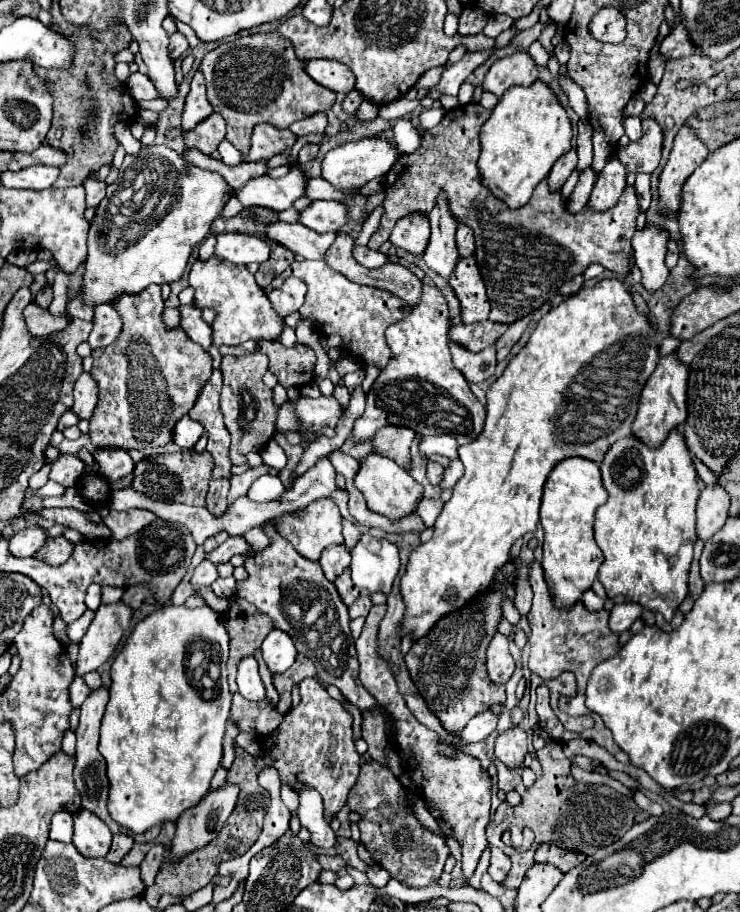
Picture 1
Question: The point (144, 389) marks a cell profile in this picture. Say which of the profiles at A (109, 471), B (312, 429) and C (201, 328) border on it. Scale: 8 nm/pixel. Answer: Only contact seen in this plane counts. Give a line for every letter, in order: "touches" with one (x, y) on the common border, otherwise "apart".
A: touches (111, 446)
B: apart
C: touches (193, 340)

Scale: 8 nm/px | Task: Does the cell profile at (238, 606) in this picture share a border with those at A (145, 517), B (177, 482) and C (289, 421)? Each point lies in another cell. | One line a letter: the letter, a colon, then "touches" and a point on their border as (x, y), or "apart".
A: apart
B: apart
C: apart

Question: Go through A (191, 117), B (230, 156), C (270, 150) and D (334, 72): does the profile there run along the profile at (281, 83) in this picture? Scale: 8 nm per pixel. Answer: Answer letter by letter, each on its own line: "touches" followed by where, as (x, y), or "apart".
A: touches (205, 90)
B: touches (233, 146)
C: touches (254, 127)
D: touches (316, 81)

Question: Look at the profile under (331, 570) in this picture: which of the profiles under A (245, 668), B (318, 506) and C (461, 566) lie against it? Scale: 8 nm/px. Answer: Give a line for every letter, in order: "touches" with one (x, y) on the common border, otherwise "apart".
A: apart
B: touches (327, 546)
C: apart

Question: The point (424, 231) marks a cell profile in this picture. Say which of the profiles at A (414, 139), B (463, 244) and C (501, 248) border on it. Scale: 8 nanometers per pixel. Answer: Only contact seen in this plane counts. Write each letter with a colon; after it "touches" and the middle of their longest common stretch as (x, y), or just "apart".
A: apart
B: apart
C: touches (405, 216)

